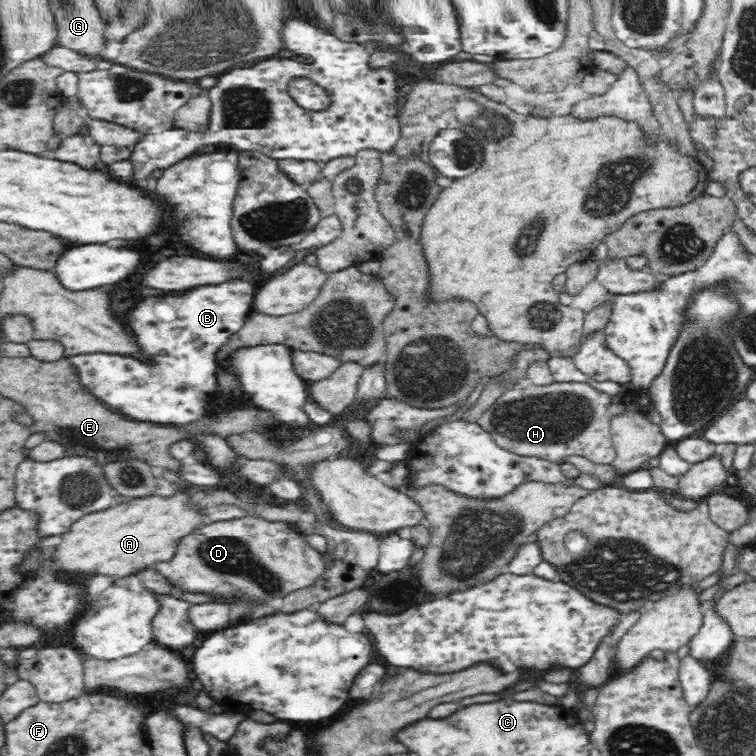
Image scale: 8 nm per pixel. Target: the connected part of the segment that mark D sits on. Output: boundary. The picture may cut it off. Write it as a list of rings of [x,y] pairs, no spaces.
[[[250,515],[215,523],[207,522],[180,538],[175,554],[169,561],[156,563],[153,566],[156,572],[164,576],[168,584],[174,585],[174,589],[182,592],[204,592],[216,600],[238,598],[236,604],[240,604],[246,612],[238,614],[237,622],[248,622],[250,610],[256,606],[280,604],[288,593],[314,584],[325,571],[323,554],[310,547],[305,536],[296,531],[291,523],[270,522]]]

